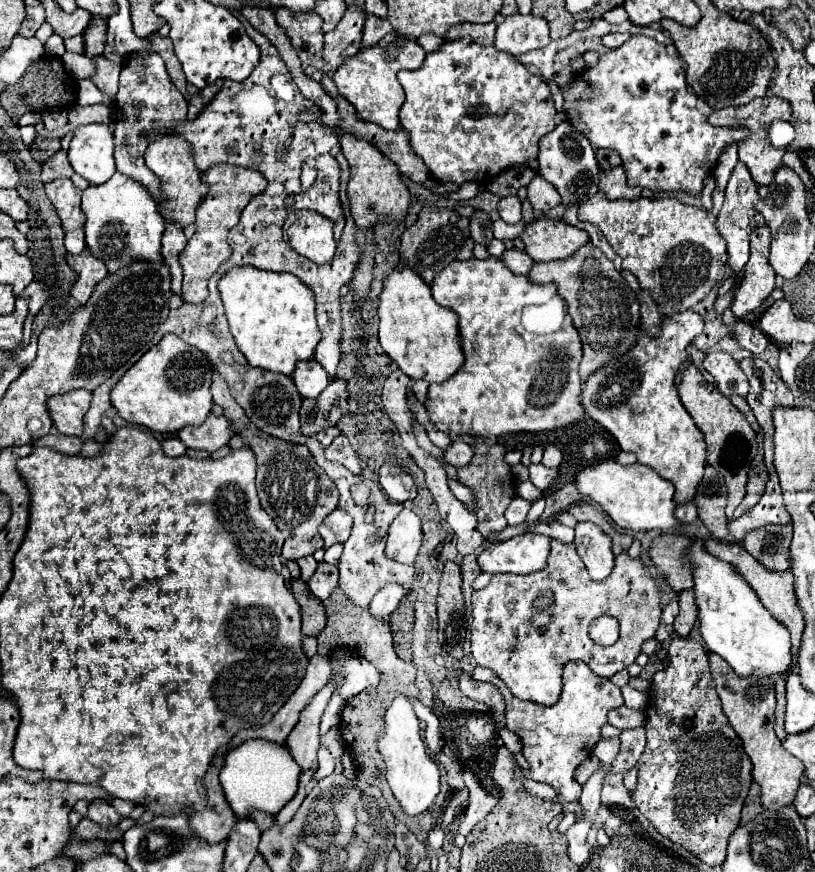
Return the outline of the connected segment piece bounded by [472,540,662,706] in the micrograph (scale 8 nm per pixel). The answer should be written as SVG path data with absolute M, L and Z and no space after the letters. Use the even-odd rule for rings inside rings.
M552 540L552 550L548 556L548 566L542 572L534 572L528 576L516 574L494 574L492 582L476 590L472 594L472 656L480 666L486 666L496 672L496 676L510 688L510 692L520 700L530 700L538 704L556 704L562 690L562 670L570 660L582 660L590 666L590 670L598 676L610 678L616 672L628 668L636 656L640 654L642 644L648 638L654 638L656 628L660 624L662 608L660 608L660 590L654 584L654 578L644 568L644 564L628 554L620 554L616 558L616 566L612 574L604 582L590 580L584 562L576 554L574 544L560 544ZM540 592L552 592L554 606L548 612L534 612L532 600ZM612 616L620 624L620 638L612 646L600 646L588 636L588 626L594 618Z

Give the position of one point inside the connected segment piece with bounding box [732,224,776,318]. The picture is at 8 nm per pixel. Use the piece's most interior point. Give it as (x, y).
(758, 281)

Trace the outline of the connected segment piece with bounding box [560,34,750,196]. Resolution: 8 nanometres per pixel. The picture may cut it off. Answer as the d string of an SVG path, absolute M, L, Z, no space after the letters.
M642 34L632 36L622 48L612 48L602 54L594 68L584 68L574 74L572 84L562 86L560 90L564 96L566 120L584 134L592 146L610 148L620 154L628 186L632 188L640 186L652 192L682 190L690 196L698 196L702 194L704 180L714 172L720 154L730 144L740 144L750 136L750 130L740 126L712 126L708 116L698 112L696 94L688 90L684 60L678 54L670 54L664 44Z

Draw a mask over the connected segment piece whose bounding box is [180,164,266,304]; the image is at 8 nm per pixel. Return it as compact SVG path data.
M232 164L210 166L210 170L202 174L202 182L210 186L210 192L196 212L196 234L188 240L188 246L180 258L182 268L184 268L182 298L184 302L192 302L192 304L198 304L208 296L208 280L220 268L220 264L232 256L232 248L226 240L228 230L238 224L240 214L246 208L246 204L254 196L262 194L266 188L266 180L260 172L248 170L242 166L232 166Z

